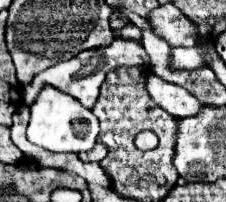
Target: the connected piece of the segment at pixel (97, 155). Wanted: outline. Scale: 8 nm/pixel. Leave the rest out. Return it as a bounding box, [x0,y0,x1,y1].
[79,142,107,162]

